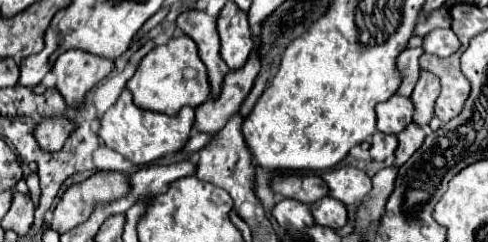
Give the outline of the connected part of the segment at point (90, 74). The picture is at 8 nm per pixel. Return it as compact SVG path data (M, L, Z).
M67 50L57 58L53 66L53 74L57 78L55 88L63 94L67 108L79 112L83 108L87 92L103 78L107 78L111 70L111 60L103 60L81 50Z

